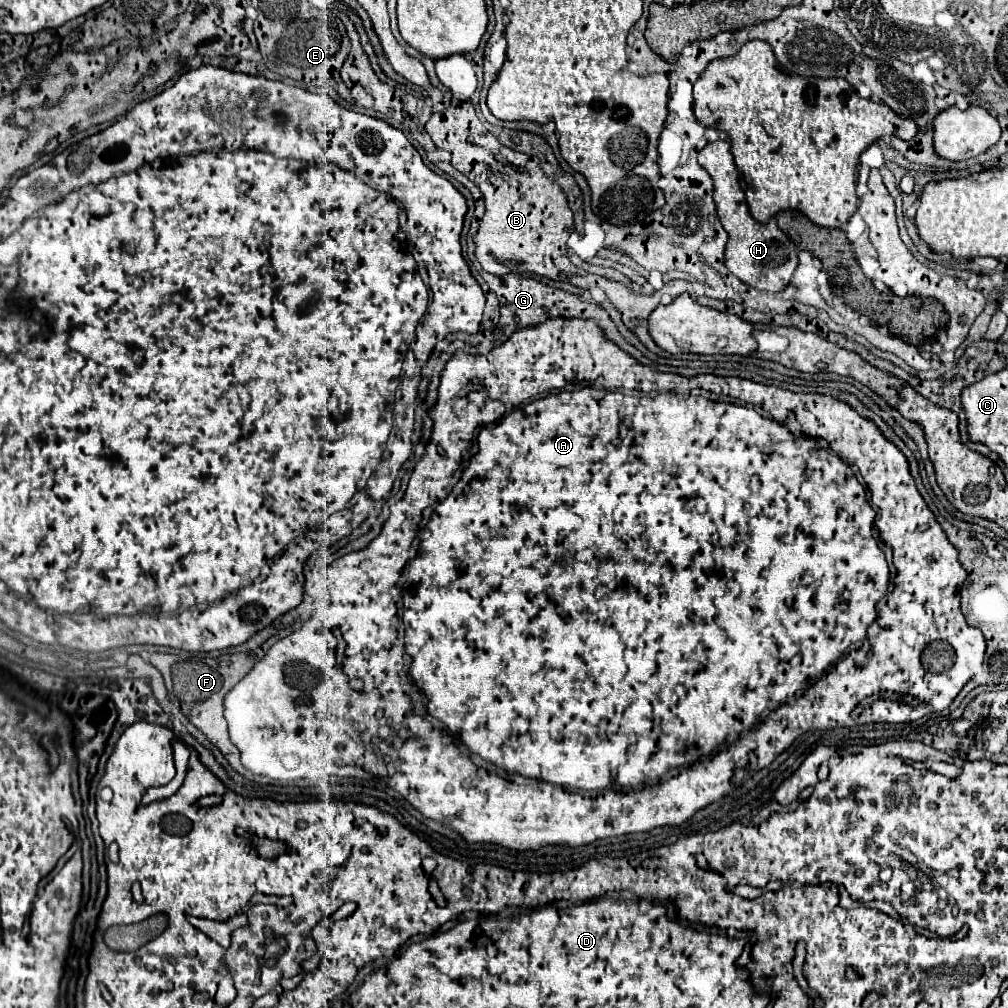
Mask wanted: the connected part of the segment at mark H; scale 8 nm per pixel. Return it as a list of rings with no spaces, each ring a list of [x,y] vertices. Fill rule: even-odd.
[[[717,140],[713,144],[707,144],[699,152],[699,164],[713,178],[713,200],[717,206],[717,216],[729,234],[729,242],[725,246],[725,266],[743,284],[747,284],[755,290],[781,292],[789,284],[791,274],[799,264],[795,244],[779,230],[775,218],[771,218],[769,224],[759,224],[749,214],[741,184],[739,184],[739,172],[737,172],[737,166],[733,162],[727,140]]]

